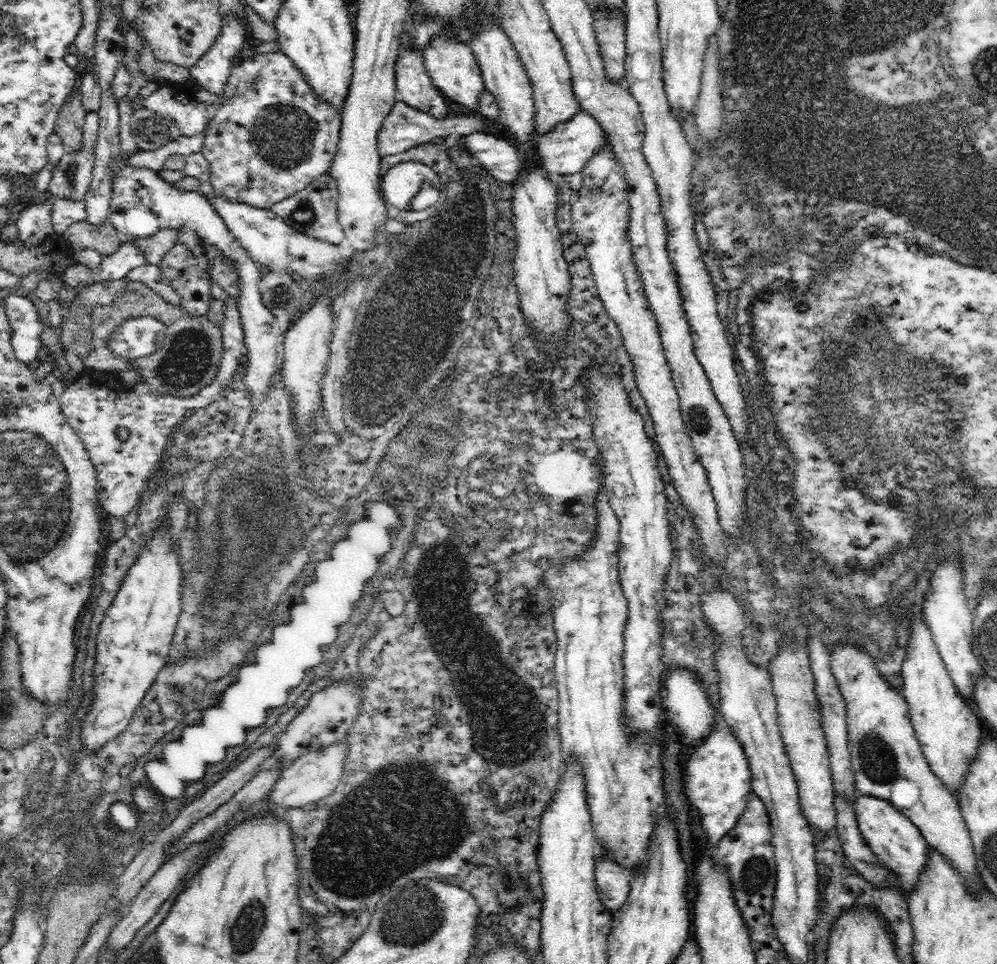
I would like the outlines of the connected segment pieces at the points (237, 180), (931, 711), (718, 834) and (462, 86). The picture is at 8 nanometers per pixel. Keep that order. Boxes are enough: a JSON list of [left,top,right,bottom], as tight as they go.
[[201,52,341,209],[901,617,981,798],[683,726,752,846],[423,37,485,113]]

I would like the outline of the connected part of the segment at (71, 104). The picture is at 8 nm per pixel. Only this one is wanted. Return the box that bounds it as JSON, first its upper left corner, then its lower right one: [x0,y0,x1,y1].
[54,89,85,153]

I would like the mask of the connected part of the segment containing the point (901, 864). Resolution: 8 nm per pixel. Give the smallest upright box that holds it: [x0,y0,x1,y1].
[853,793,930,892]

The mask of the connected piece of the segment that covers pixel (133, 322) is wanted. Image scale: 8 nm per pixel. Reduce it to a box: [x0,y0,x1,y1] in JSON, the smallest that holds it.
[108,316,166,360]

